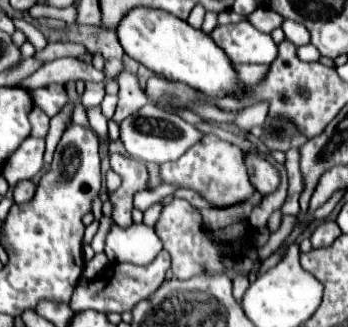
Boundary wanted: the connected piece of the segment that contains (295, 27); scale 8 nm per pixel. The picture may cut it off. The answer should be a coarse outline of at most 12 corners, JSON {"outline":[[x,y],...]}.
{"outline":[[295,21],[281,29],[297,47],[309,43],[309,31]]}

